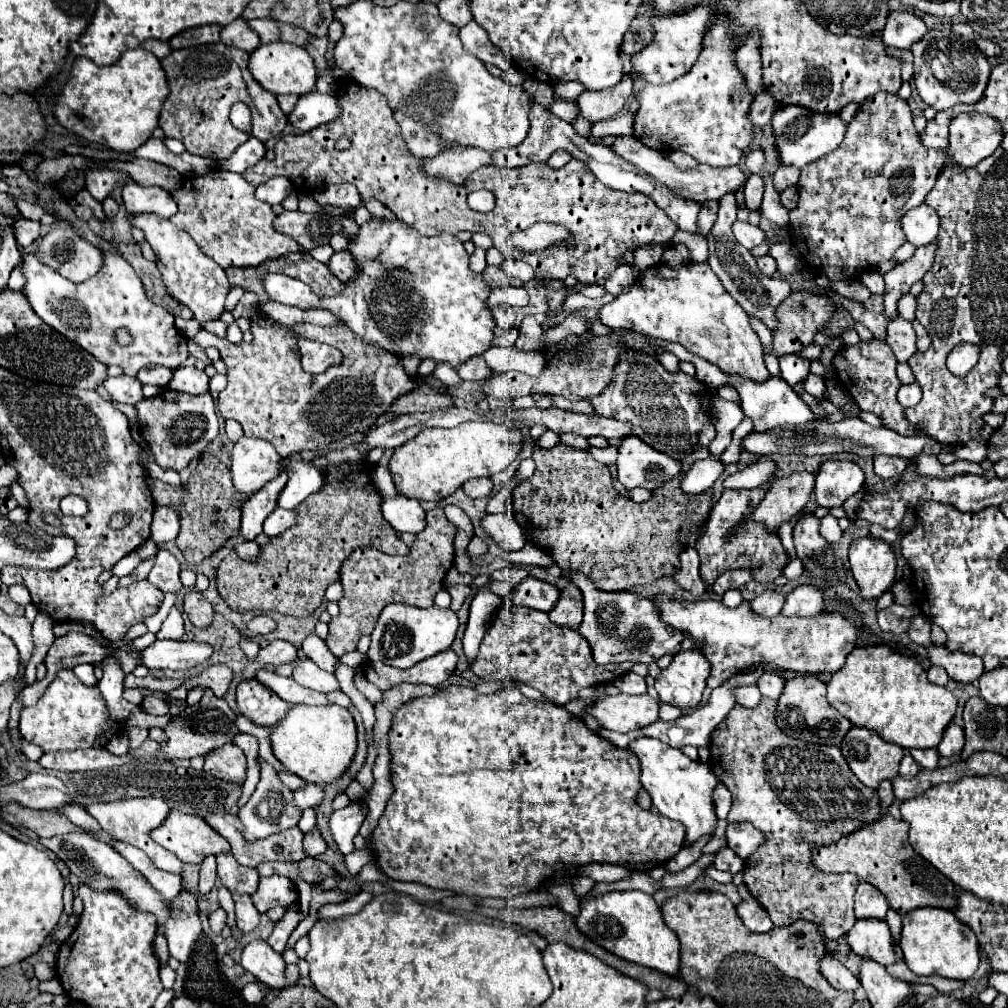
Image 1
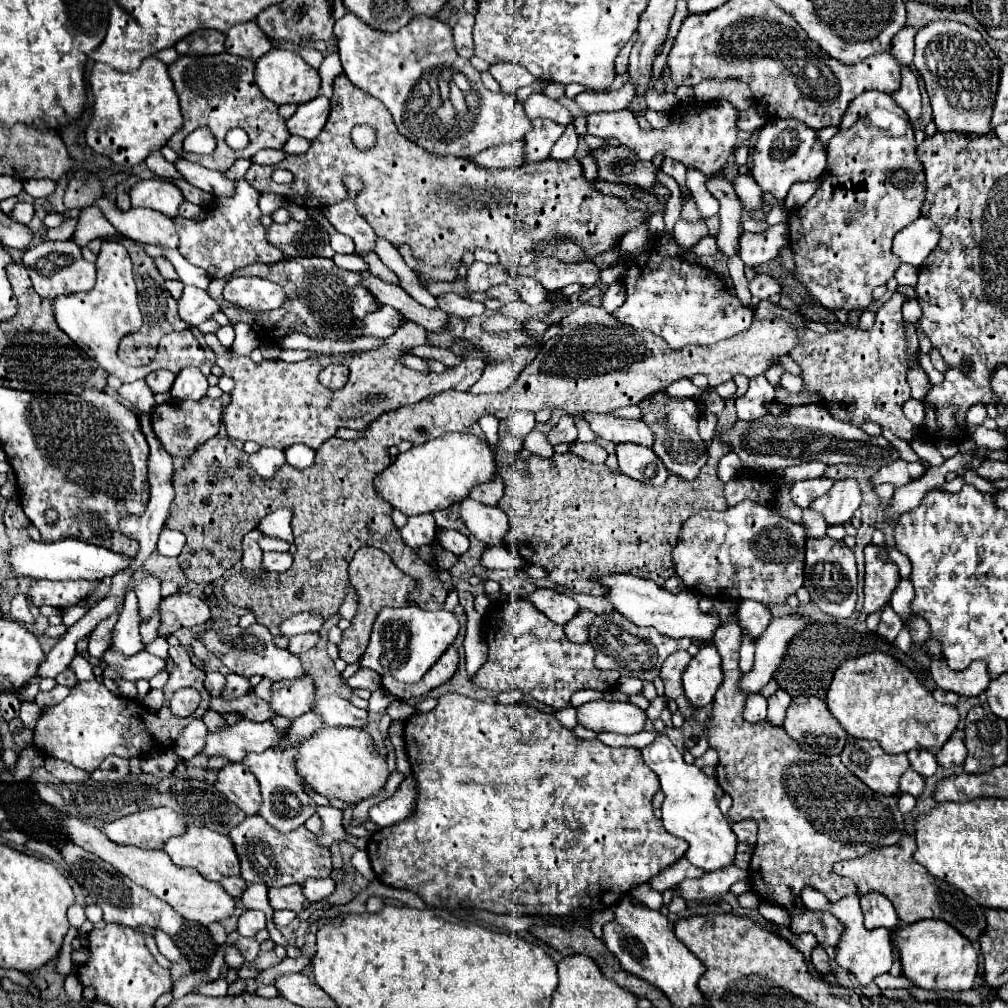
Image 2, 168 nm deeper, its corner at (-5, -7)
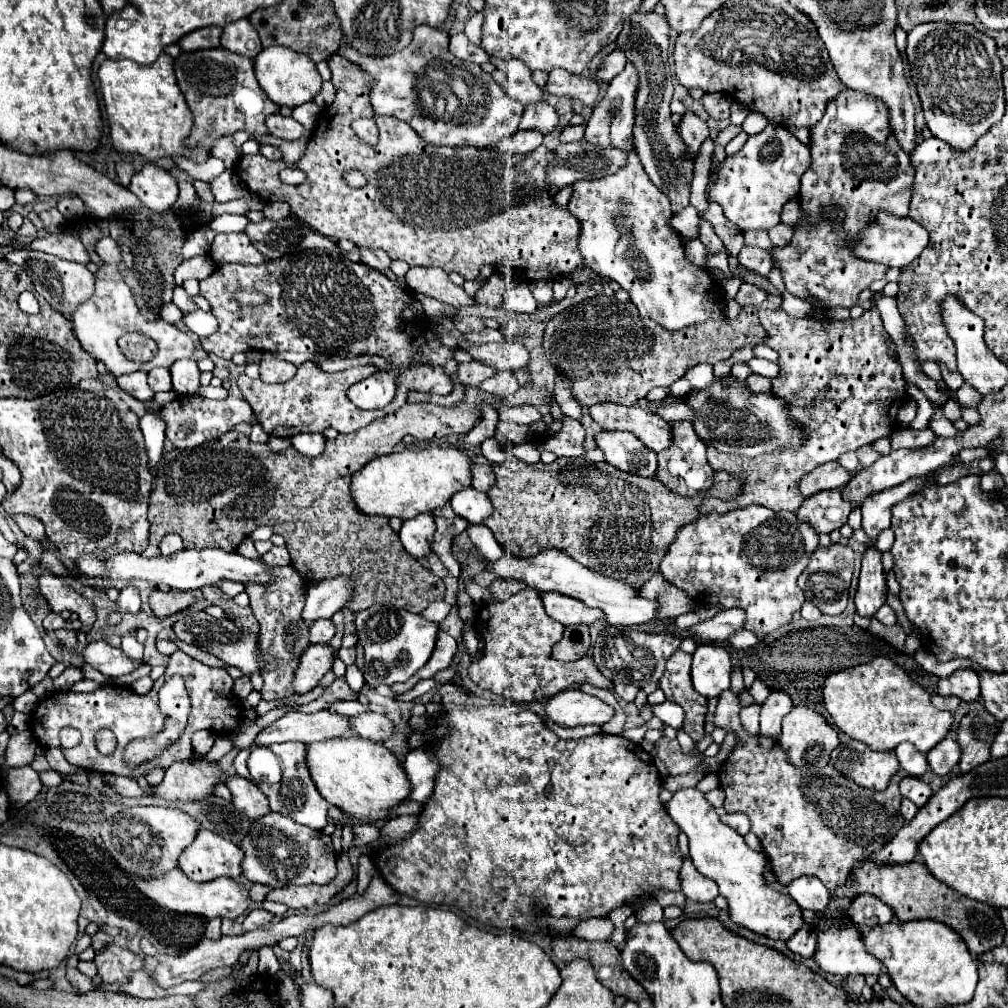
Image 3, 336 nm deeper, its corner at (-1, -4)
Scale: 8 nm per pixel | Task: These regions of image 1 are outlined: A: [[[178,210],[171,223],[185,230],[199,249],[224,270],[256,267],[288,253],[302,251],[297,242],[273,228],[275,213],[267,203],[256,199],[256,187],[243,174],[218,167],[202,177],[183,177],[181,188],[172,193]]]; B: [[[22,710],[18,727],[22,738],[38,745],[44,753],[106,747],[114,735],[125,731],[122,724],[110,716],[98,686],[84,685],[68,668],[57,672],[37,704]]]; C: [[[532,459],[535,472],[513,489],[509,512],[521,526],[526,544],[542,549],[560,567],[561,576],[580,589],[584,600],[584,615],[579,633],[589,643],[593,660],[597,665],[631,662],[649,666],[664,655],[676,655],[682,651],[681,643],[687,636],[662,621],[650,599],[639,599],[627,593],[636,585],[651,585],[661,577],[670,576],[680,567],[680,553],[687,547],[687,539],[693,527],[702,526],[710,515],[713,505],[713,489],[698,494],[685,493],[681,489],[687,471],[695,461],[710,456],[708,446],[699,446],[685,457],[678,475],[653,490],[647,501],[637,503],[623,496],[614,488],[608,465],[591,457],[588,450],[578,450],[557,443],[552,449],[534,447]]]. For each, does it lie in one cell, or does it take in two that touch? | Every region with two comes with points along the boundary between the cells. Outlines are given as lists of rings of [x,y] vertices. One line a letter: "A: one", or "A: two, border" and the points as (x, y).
A: one
B: one
C: two, border (569, 579), (576, 572), (580, 572), (600, 590), (626, 593)

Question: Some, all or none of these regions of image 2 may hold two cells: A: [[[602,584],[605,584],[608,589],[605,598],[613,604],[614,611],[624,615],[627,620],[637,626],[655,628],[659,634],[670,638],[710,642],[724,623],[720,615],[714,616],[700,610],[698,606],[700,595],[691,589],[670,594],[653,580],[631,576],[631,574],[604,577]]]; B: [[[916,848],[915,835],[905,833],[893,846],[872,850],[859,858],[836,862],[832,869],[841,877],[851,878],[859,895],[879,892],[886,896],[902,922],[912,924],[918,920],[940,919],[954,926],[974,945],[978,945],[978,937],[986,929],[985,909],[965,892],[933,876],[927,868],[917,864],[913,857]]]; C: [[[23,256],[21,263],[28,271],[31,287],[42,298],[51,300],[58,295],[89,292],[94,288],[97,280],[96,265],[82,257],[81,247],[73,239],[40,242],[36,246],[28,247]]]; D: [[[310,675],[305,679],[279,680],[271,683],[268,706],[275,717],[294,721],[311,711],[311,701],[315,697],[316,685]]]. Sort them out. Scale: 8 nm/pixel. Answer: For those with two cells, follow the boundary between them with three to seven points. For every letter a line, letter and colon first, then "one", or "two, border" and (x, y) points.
A: one
B: one
C: one
D: one

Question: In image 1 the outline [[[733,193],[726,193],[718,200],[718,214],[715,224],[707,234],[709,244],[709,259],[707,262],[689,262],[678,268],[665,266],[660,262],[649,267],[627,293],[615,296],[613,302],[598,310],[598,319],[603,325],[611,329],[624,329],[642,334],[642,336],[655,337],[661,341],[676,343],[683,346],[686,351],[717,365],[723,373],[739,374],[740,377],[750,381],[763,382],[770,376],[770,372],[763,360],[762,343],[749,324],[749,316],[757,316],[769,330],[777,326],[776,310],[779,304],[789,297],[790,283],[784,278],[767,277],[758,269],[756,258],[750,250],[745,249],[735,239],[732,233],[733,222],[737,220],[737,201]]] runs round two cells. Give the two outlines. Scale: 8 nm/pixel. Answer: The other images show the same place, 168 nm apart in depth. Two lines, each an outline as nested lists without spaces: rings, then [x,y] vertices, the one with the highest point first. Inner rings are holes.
[[[726,193],[724,197],[718,200],[718,214],[715,224],[707,234],[709,244],[709,263],[711,270],[723,287],[728,291],[737,304],[748,313],[748,316],[757,316],[769,330],[774,330],[777,326],[776,310],[779,304],[789,297],[791,293],[790,283],[784,278],[767,277],[758,269],[756,258],[753,258],[750,250],[745,249],[735,239],[732,233],[733,222],[737,220],[737,201],[733,193]]]
[[[660,262],[649,267],[627,293],[598,310],[598,319],[611,329],[624,329],[676,343],[686,351],[717,365],[723,373],[763,382],[770,372],[763,360],[762,343],[749,324],[748,313],[723,287],[707,262],[689,262],[678,268]]]

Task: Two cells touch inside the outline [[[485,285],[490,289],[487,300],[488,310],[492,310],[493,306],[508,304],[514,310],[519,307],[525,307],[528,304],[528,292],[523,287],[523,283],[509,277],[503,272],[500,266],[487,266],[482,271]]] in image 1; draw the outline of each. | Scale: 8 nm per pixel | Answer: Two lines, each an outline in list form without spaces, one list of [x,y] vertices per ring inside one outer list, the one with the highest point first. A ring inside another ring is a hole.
[[[500,266],[485,267],[485,270],[482,271],[482,276],[484,276],[485,285],[488,285],[488,289],[490,290],[496,288],[506,288],[510,286],[521,287],[524,285],[520,280],[506,275]]]
[[[523,286],[496,288],[490,290],[486,306],[488,310],[492,310],[493,306],[506,303],[514,310],[517,310],[519,307],[525,307],[528,304],[527,293]]]

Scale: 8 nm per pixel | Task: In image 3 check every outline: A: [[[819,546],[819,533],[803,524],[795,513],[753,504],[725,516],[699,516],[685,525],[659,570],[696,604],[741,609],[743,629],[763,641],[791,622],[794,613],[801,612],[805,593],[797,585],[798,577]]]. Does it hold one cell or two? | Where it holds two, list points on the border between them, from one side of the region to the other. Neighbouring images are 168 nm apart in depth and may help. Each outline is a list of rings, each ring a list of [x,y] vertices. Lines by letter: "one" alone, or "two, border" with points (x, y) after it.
A: one

